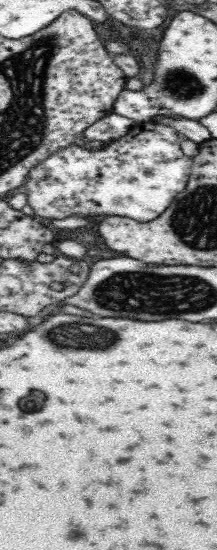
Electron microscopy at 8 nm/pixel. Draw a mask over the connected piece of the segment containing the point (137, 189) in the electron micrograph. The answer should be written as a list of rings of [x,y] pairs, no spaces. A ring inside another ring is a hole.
[[[160,125],[158,131],[138,128],[122,137],[110,141],[103,148],[87,150],[72,143],[51,153],[40,165],[32,167],[24,182],[27,204],[40,218],[66,219],[66,217],[96,217],[97,215],[120,215],[136,221],[156,219],[172,200],[184,191],[193,167],[193,159],[186,157],[180,148],[182,139],[168,125]]]

